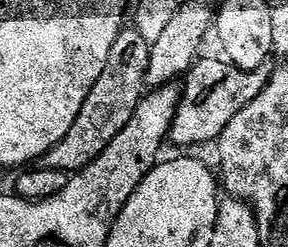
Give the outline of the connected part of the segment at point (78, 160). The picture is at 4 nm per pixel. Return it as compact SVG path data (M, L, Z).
M134 26L122 30L113 43L111 53L108 54L104 73L89 92L76 122L73 123L72 130L49 151L49 154L42 157L41 167L58 169L71 174L79 172L95 161L114 141L114 138L128 126L128 122L132 120L132 116L148 92L150 45L151 43Z

